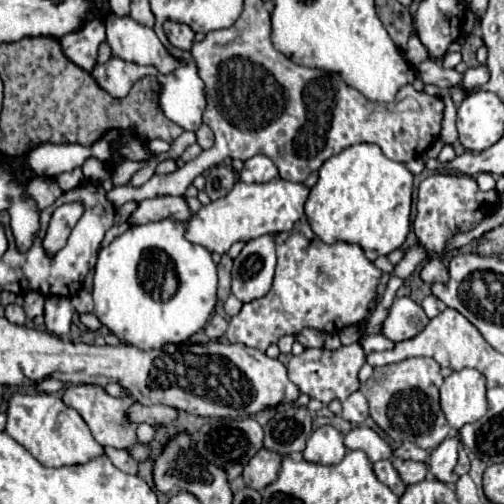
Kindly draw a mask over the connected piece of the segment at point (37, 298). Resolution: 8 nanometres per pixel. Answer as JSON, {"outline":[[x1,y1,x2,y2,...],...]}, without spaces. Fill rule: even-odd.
{"outline":[[26,293,24,295,24,311,28,321,34,321,34,317,44,313,44,297,40,293]]}

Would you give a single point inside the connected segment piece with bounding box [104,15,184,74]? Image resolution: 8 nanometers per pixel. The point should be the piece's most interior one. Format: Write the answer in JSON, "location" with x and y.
{"location":[133,42]}

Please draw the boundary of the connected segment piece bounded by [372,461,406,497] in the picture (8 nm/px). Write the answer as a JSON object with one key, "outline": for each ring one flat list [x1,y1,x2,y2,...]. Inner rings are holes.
{"outline":[[376,461,372,467,374,467,376,477,378,477,384,485,388,485,388,487,392,489,392,493,394,493,394,495,398,495,398,497,402,497,402,495,404,495,406,485,404,485,404,481,400,479,398,471,392,467,392,463,390,463,390,461]]}

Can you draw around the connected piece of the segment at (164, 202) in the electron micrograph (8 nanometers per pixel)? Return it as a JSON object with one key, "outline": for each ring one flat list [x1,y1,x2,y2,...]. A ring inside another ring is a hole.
{"outline":[[162,195,162,197,154,197,154,199,144,199,138,209,132,213,130,223,132,225,140,225,140,223,148,223,148,221,158,221,162,217,174,217,178,221,186,221,192,219,192,211,186,203,184,197,174,197,174,195]]}

